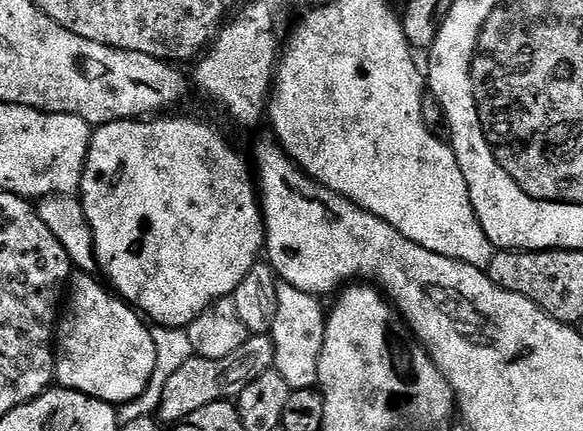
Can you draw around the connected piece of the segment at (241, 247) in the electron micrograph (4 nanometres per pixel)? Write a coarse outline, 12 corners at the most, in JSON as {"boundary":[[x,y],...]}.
{"boundary":[[210,123],[95,127],[78,194],[107,285],[187,328],[261,261]]}

